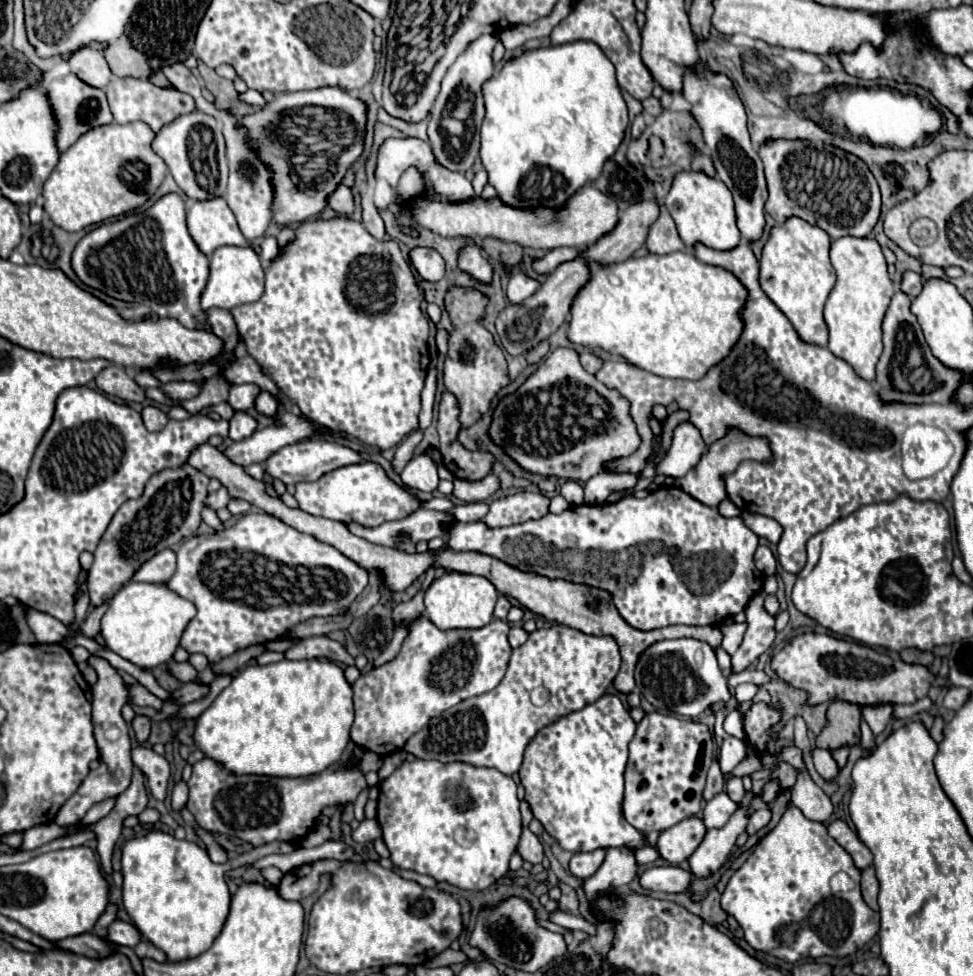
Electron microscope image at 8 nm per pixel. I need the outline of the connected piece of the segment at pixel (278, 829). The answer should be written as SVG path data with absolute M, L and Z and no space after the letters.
M355 746L345 764L337 762L321 774L307 778L269 778L269 776L235 776L225 772L215 760L203 758L192 767L187 808L197 824L209 832L229 834L253 846L273 840L295 842L303 838L325 806L353 804L357 794L367 786L361 772L361 758L365 748Z

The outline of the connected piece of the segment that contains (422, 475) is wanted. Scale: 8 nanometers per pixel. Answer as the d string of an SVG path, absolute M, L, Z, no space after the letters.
M421 454L421 456L415 456L401 472L401 478L403 478L403 484L407 488L413 488L413 490L421 490L421 492L435 492L437 490L437 484L439 484L439 476L437 476L437 466L435 462Z

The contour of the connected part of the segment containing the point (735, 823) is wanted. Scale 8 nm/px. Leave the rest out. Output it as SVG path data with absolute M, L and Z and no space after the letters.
M739 808L731 820L717 830L707 830L699 848L689 856L689 872L695 878L707 878L715 874L734 851L735 840L745 832L747 816L745 808Z

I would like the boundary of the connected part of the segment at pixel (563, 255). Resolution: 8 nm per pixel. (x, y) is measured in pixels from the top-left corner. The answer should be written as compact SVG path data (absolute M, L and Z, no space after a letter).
M555 248L555 250L549 250L543 258L533 258L531 266L537 274L551 274L559 264L575 260L579 256L581 256L581 250L577 248Z

